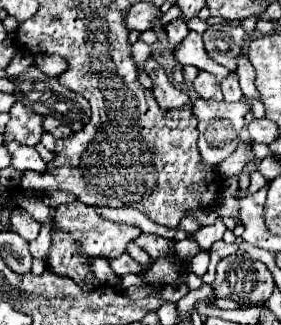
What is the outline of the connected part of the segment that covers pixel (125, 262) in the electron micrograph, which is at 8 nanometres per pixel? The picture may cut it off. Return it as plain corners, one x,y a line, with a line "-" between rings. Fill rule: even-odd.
123,253
119,259
109,261
109,263
111,263
111,269
113,269
117,275
127,275
127,273
145,273
145,271
147,271
143,265
139,265
137,261
133,261
129,253

